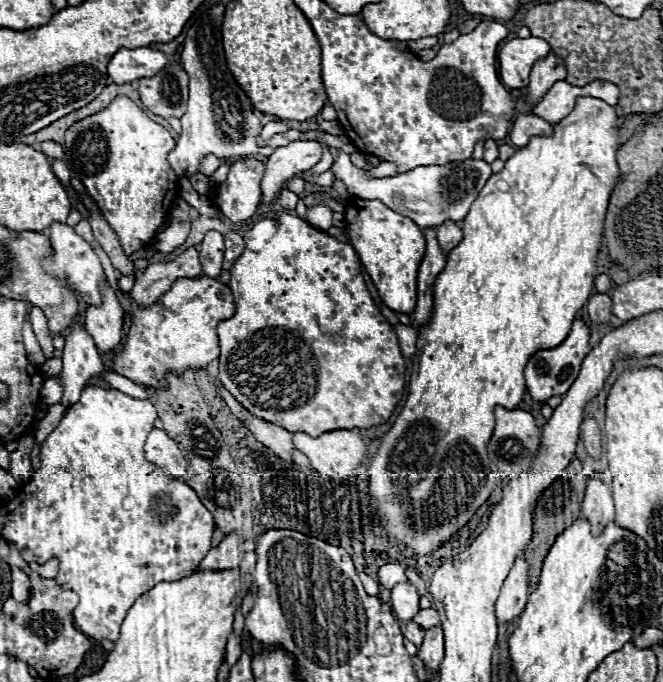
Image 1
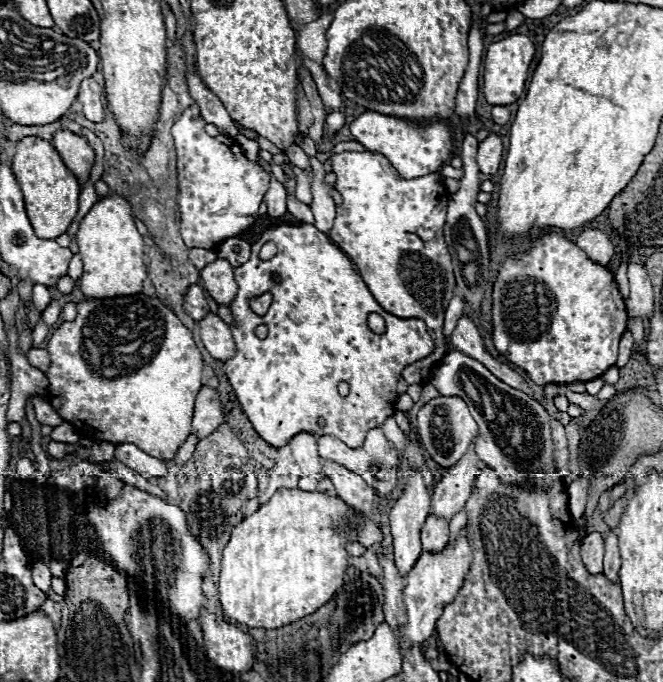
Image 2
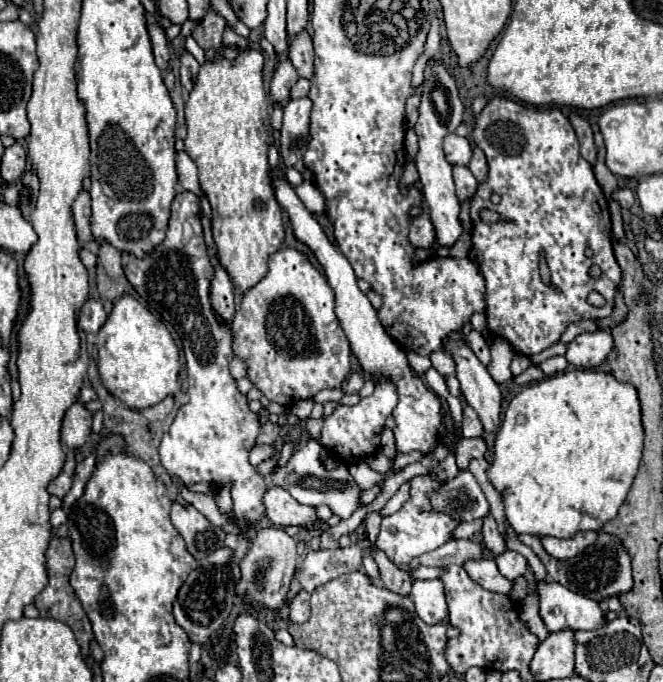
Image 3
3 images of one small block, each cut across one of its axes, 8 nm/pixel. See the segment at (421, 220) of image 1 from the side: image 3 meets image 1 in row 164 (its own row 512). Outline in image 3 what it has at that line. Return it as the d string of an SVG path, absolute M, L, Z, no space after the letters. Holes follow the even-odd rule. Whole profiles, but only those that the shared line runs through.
M308 440L308 444L300 446L292 454L292 458L288 460L288 464L284 468L278 468L272 474L272 484L286 488L300 504L326 504L332 510L332 514L346 520L362 506L360 504L362 488L358 488L356 482L354 482L354 488L352 488L352 476L350 476L346 464L340 464L334 470L326 470L320 462L322 450L324 448L322 448L322 444L318 444L318 440ZM460 470L456 478L444 482L430 496L430 508L432 512L446 512L462 522L482 520L490 514L488 500L470 470Z

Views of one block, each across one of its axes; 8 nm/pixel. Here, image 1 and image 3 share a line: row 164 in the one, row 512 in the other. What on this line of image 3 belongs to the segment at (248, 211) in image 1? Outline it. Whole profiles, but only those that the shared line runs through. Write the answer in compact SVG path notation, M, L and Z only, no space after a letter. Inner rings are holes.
M180 192L172 200L172 216L170 226L166 232L164 242L160 242L150 254L144 258L136 258L130 252L122 254L122 268L128 278L128 282L134 286L134 290L148 302L152 310L156 310L166 322L174 326L174 330L182 338L182 348L186 356L186 368L188 368L188 404L180 406L168 434L160 442L160 458L164 468L170 476L178 476L186 486L196 482L208 482L216 488L228 486L234 500L232 516L236 518L238 530L244 536L246 528L250 524L256 524L264 516L262 508L262 492L266 492L264 476L258 474L256 466L248 462L248 454L256 444L256 438L260 434L260 416L248 408L248 398L236 388L236 380L230 376L230 360L234 358L232 350L232 330L230 326L216 316L210 304L210 282L214 278L214 266L210 264L210 256L206 252L204 242L204 230L202 222L198 218L200 212L200 198L194 192Z

